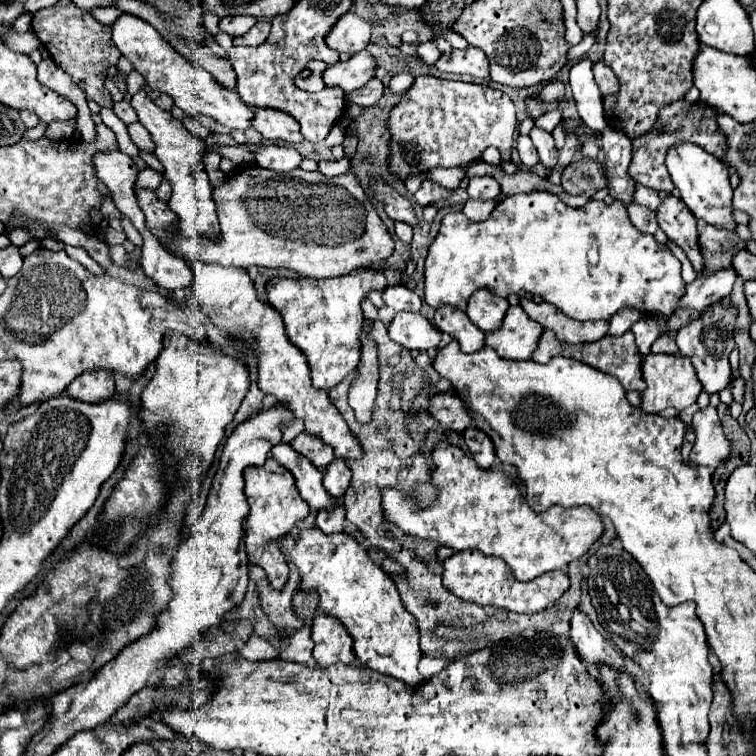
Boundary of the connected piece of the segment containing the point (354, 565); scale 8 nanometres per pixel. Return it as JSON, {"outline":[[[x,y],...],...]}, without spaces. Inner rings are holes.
{"outline":[[[319,527],[303,529],[299,533],[293,549],[287,551],[287,555],[299,569],[301,591],[305,591],[305,593],[315,591],[319,595],[317,609],[329,617],[337,617],[345,625],[345,629],[353,637],[355,655],[367,669],[373,669],[383,675],[391,675],[395,679],[405,681],[407,685],[417,685],[423,681],[423,677],[417,671],[417,663],[421,659],[417,619],[403,607],[393,579],[379,565],[375,565],[369,559],[367,549],[353,535],[347,535],[343,531],[325,535]]]}

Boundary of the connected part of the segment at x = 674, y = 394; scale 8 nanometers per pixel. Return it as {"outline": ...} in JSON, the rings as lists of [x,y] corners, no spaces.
{"outline":[[[649,353],[643,357],[641,373],[643,373],[643,381],[647,383],[647,389],[641,393],[641,407],[639,407],[643,413],[661,413],[667,407],[675,407],[681,411],[693,405],[703,389],[693,369],[693,363],[687,357]]]}

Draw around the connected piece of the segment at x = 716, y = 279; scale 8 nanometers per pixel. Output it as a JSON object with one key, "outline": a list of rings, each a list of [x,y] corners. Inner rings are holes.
{"outline":[[[727,269],[721,273],[715,273],[713,277],[697,277],[693,283],[685,287],[685,295],[679,299],[677,309],[695,309],[701,311],[713,301],[719,301],[721,297],[727,297],[735,283],[735,271]]]}

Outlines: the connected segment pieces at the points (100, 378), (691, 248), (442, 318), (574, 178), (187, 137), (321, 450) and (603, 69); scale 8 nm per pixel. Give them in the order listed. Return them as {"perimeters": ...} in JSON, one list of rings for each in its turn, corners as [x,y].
{"perimeters":[[[[95,369],[79,375],[69,387],[67,395],[77,397],[79,401],[101,401],[101,397],[111,397],[115,393],[113,373],[105,369]]],[[[669,193],[661,201],[657,221],[665,235],[685,251],[693,267],[701,269],[701,253],[697,249],[697,217],[685,209],[685,203],[675,193]]],[[[443,305],[435,311],[435,325],[439,331],[445,331],[457,339],[465,353],[473,353],[485,345],[485,333],[469,321],[465,311],[453,305]]],[[[587,157],[569,163],[561,175],[561,187],[567,195],[583,195],[591,199],[605,185],[607,177],[603,165]]],[[[139,89],[133,99],[131,99],[133,109],[139,115],[139,123],[151,133],[151,139],[155,143],[155,157],[163,163],[165,173],[163,177],[171,183],[173,195],[169,199],[169,207],[177,213],[179,217],[179,227],[183,235],[189,237],[217,237],[219,229],[219,217],[215,211],[213,203],[213,187],[209,183],[209,177],[205,173],[203,165],[203,155],[205,155],[205,141],[195,137],[181,121],[173,119],[169,111],[163,111],[157,107],[149,97],[147,89]]],[[[307,431],[299,433],[289,445],[291,445],[291,449],[295,449],[303,457],[307,457],[317,469],[325,469],[335,459],[333,449],[325,441],[321,441],[321,437],[309,435]]],[[[599,61],[599,63],[593,65],[593,73],[595,73],[595,81],[597,81],[597,85],[599,85],[599,89],[601,89],[603,95],[617,93],[619,81],[617,81],[615,73],[603,61]]]]}

